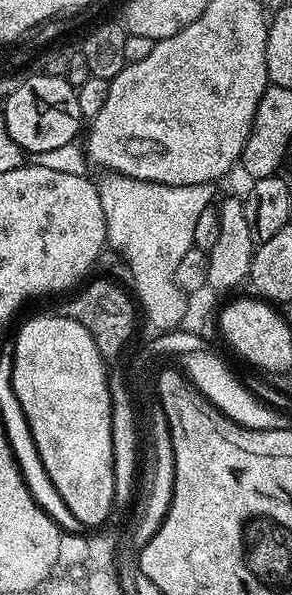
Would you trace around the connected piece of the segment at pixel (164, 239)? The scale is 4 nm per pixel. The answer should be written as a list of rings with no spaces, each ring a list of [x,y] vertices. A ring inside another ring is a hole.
[[[113,172],[102,177],[106,178],[97,179],[96,185],[100,204],[104,208],[106,236],[109,245],[122,255],[132,270],[135,282],[141,287],[141,297],[146,302],[144,312],[150,315],[151,320],[158,318],[158,312],[180,312],[183,299],[173,285],[174,264],[182,257],[187,243],[193,238],[192,231],[196,228],[196,219],[200,217],[200,212],[204,212],[204,208],[215,201],[215,187],[209,182],[191,186],[166,186],[163,182],[145,182]]]

